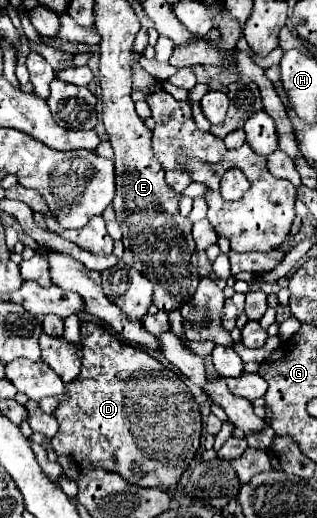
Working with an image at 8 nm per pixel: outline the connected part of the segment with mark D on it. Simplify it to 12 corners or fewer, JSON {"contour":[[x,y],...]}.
{"contour":[[83,333],[55,453],[173,489],[201,439],[185,381]]}

